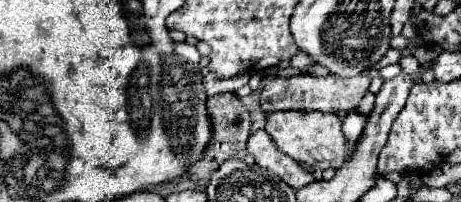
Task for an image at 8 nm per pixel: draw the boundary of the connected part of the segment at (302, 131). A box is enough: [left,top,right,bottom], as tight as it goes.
[266,111,348,169]

